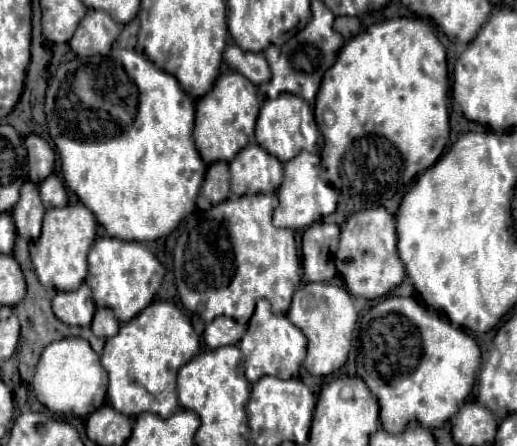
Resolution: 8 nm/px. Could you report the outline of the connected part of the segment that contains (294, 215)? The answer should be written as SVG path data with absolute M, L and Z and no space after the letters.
M303 150L293 160L285 162L283 170L285 170L285 176L283 176L283 182L281 182L279 190L277 190L279 206L275 208L275 214L273 214L273 224L275 226L293 228L293 230L309 228L313 222L319 222L321 218L335 212L339 196L321 178L321 158L317 154L309 154L309 152Z

